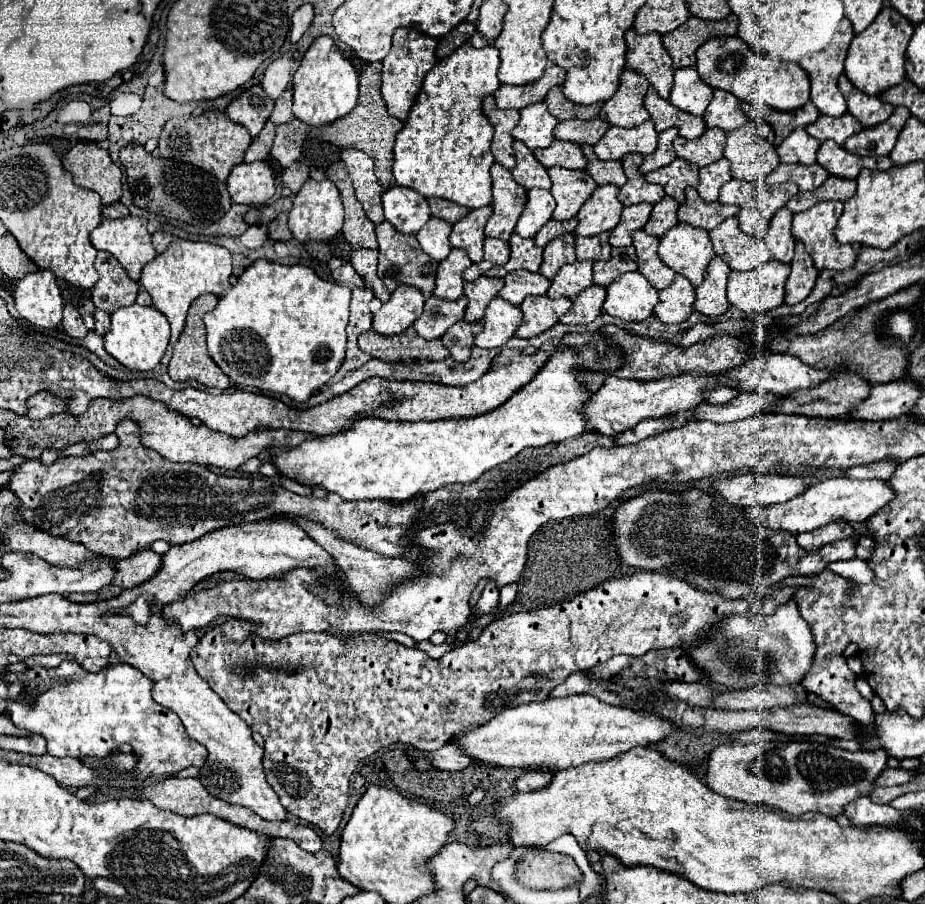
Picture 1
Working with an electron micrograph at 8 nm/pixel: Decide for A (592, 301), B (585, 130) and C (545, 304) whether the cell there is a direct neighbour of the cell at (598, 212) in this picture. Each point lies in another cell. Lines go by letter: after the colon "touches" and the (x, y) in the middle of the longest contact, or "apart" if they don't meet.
A: apart
B: apart
C: apart

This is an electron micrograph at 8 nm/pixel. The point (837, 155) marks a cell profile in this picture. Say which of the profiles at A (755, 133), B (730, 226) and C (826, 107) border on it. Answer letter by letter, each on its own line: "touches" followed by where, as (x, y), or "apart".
A: apart
B: apart
C: apart

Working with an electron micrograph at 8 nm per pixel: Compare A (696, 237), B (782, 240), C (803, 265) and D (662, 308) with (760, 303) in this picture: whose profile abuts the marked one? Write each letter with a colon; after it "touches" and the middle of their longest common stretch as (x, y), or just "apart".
A: apart
B: touches (782, 262)
C: touches (785, 283)
D: apart

